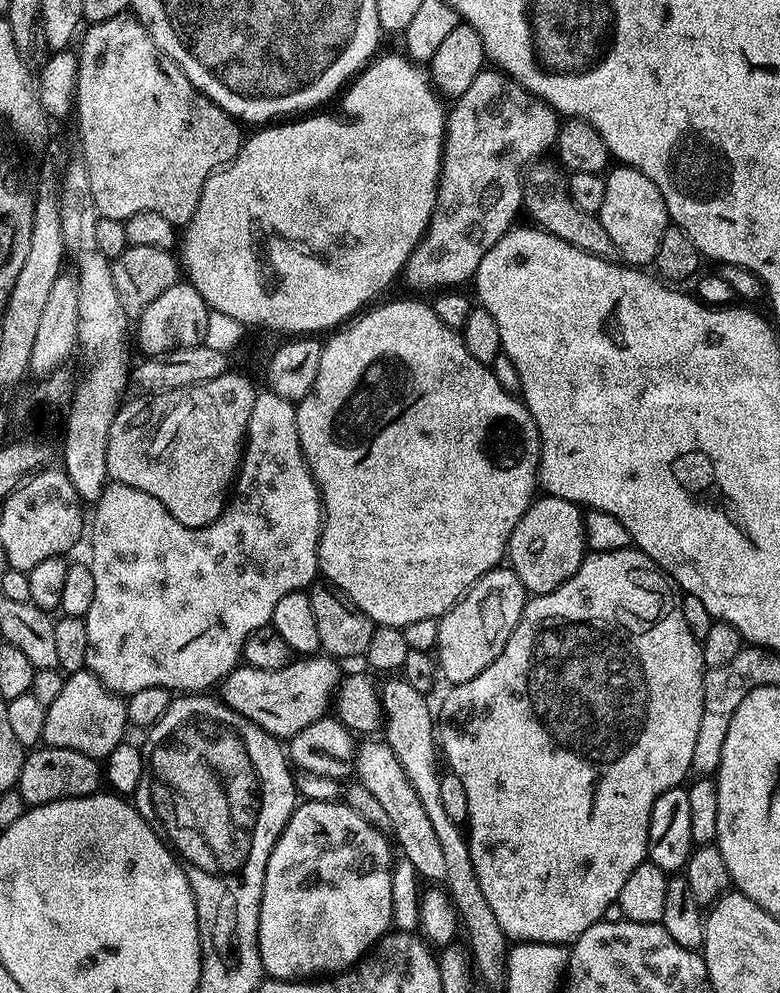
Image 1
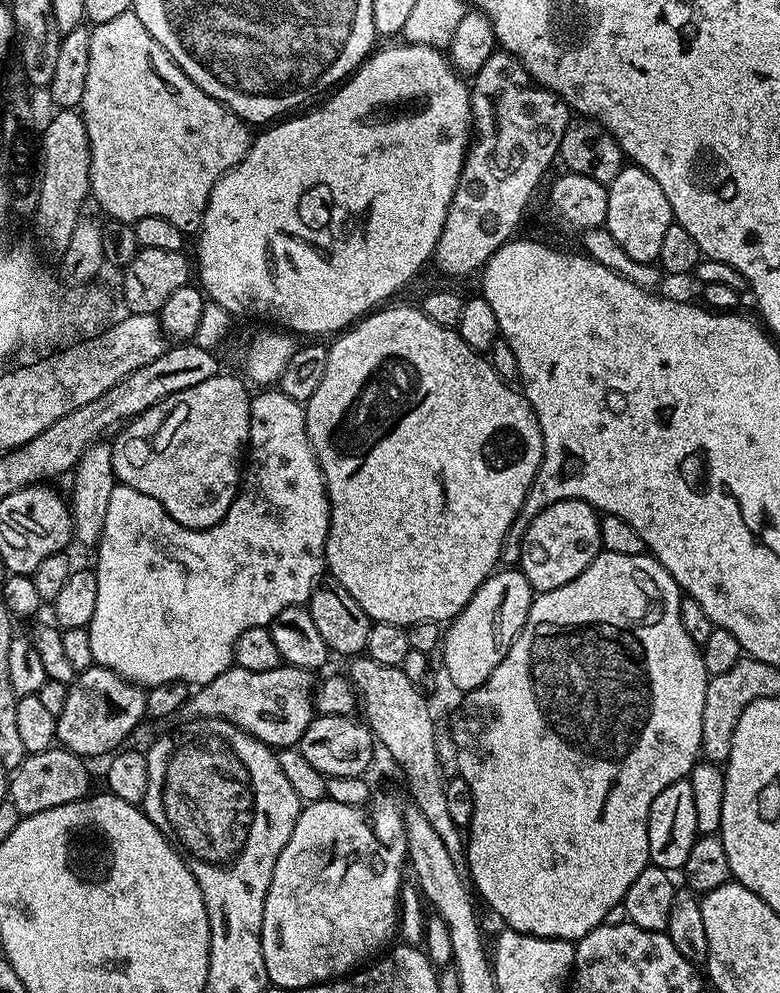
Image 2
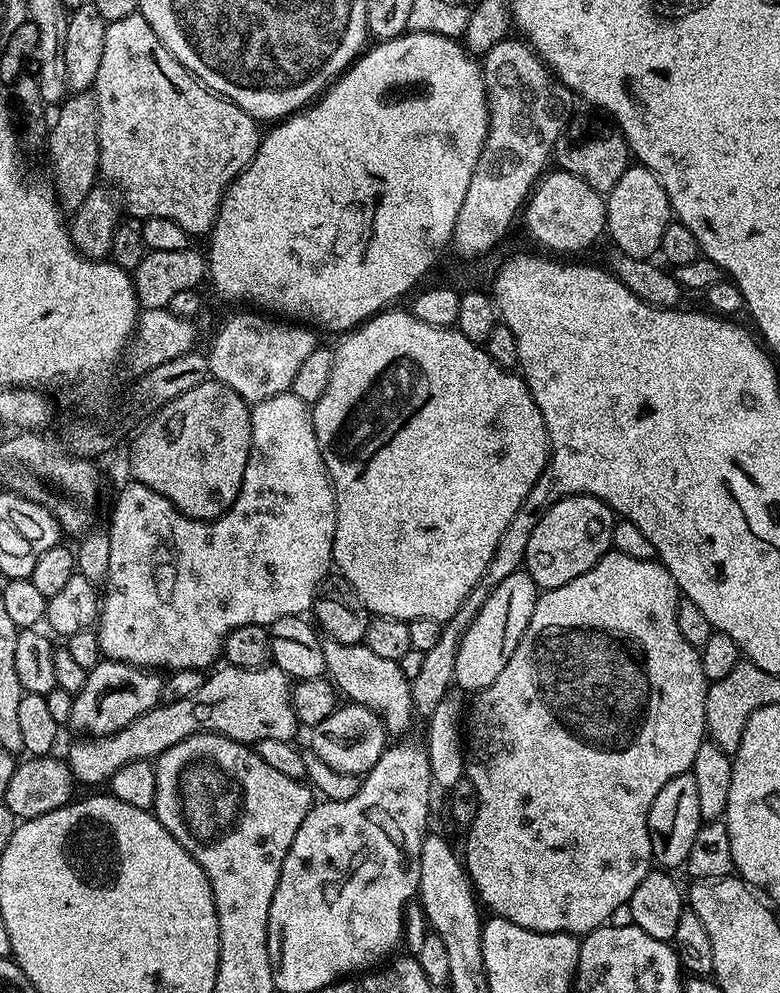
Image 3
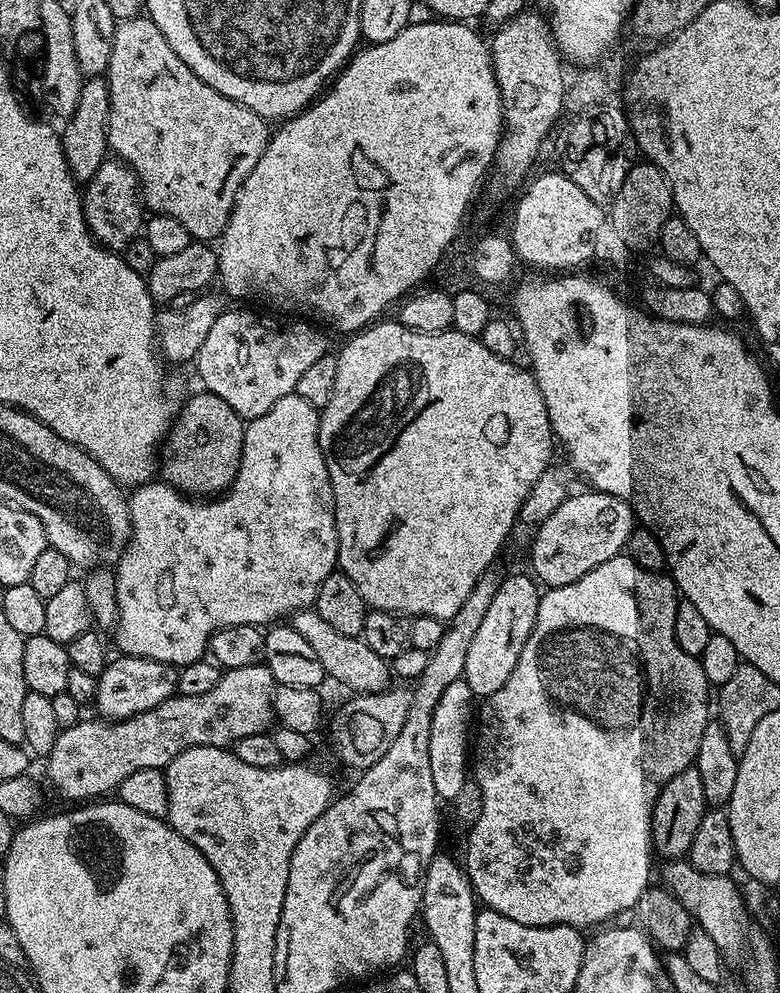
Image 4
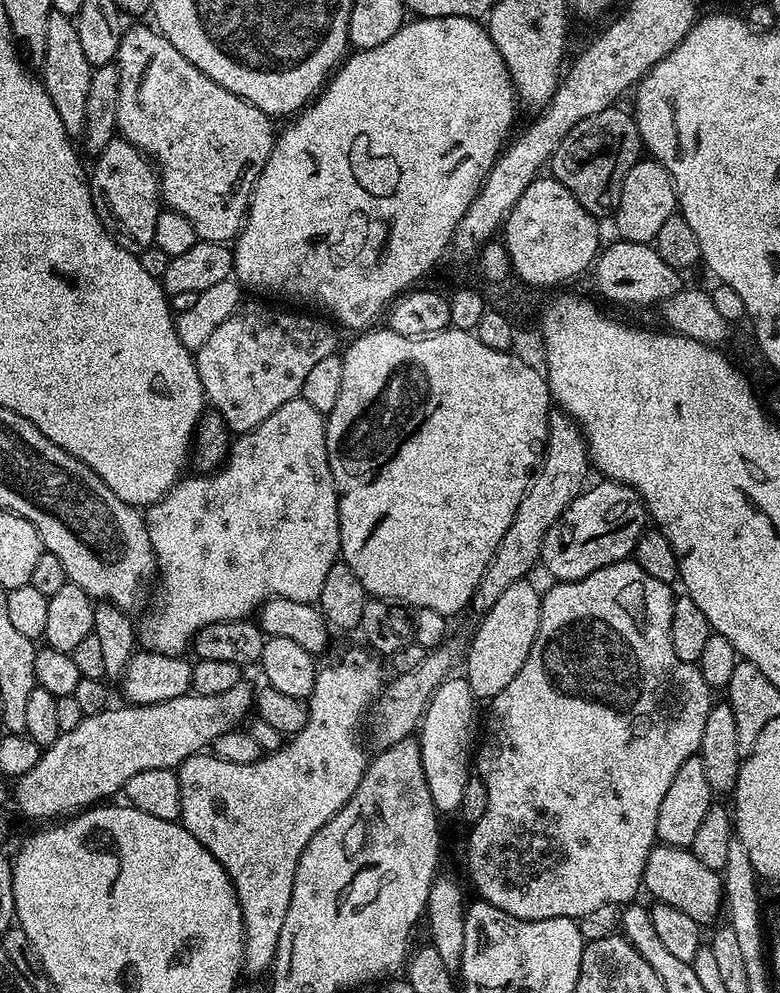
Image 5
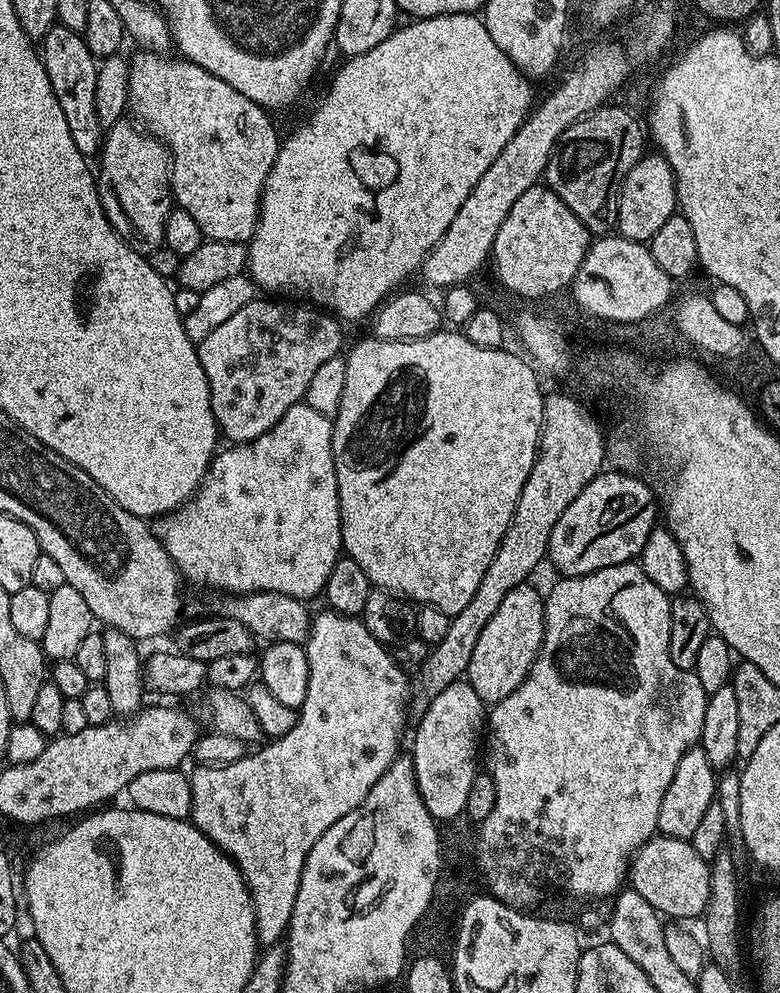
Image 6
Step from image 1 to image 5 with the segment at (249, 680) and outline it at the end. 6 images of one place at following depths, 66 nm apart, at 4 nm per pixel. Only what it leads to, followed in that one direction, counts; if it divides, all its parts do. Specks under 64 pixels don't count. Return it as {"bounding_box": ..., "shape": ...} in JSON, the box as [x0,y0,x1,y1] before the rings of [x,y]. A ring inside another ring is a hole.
{"bounding_box":[14,682,254,820],"shape":[[[241,682],[225,693],[214,694],[213,697],[189,694],[157,704],[134,704],[123,706],[124,708],[108,706],[103,712],[85,716],[82,722],[78,722],[78,726],[74,726],[74,730],[60,733],[60,737],[49,748],[41,751],[34,768],[15,781],[14,804],[16,800],[22,815],[29,816],[32,820],[44,820],[47,816],[58,815],[59,812],[71,813],[73,810],[99,805],[103,796],[112,796],[115,792],[117,795],[124,784],[142,770],[179,769],[187,756],[197,755],[222,734],[239,729],[249,719],[254,708],[254,692],[253,689],[248,689],[246,684]]]}

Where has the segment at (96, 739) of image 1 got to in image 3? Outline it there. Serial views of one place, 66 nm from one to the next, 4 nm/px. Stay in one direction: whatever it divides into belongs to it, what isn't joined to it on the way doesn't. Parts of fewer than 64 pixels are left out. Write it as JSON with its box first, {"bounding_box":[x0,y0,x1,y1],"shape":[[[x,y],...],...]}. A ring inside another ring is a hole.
{"bounding_box":[70,659,165,738],"shape":[[[101,659],[98,666],[87,669],[88,677],[82,690],[73,695],[74,710],[70,727],[88,738],[110,736],[130,726],[142,714],[161,703],[165,681],[152,670],[136,668],[133,664],[123,664],[121,660]]]}

